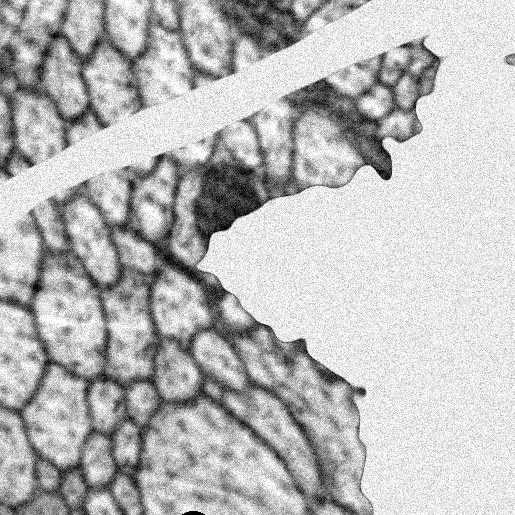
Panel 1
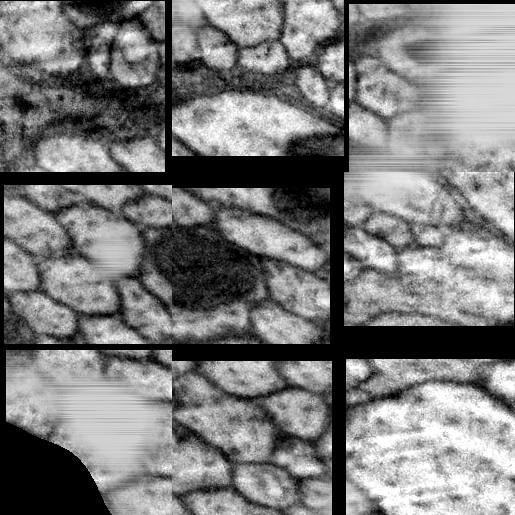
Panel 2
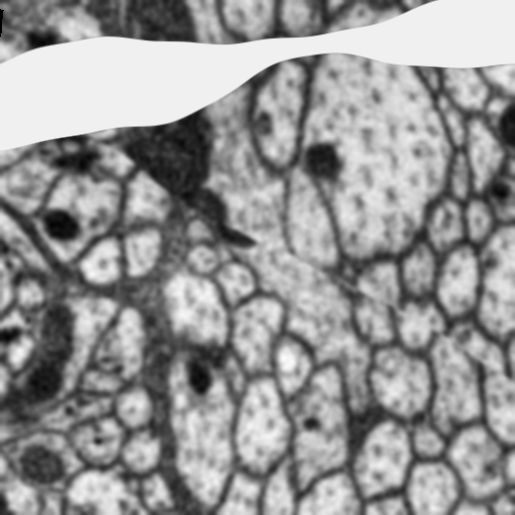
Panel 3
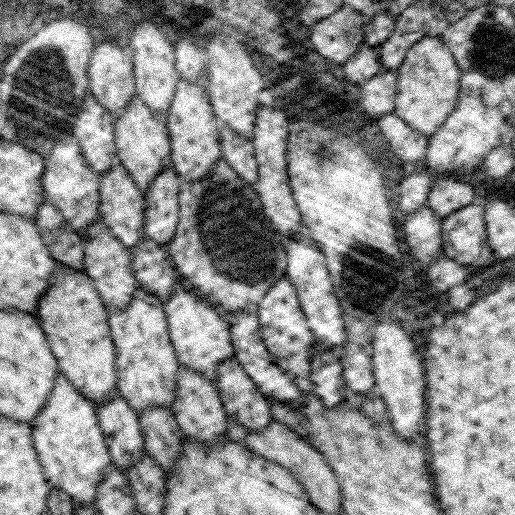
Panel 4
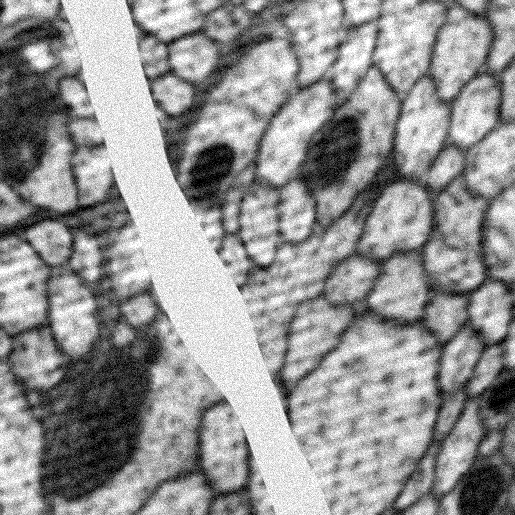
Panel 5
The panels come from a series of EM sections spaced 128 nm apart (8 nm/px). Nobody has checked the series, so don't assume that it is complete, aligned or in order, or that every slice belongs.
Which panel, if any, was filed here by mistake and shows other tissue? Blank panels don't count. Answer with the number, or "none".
none

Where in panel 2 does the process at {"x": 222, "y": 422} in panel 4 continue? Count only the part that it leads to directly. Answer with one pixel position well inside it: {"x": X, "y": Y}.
{"x": 298, "y": 412}

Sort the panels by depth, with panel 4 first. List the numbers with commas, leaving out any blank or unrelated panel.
4, 2, 1, 5, 3

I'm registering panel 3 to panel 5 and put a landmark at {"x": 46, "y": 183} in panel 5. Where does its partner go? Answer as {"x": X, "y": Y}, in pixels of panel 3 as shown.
{"x": 84, "y": 331}

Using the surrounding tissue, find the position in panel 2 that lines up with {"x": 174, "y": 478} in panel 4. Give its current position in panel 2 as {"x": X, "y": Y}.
{"x": 379, "y": 477}

